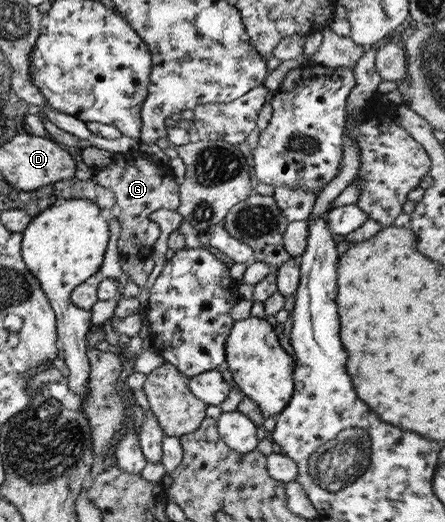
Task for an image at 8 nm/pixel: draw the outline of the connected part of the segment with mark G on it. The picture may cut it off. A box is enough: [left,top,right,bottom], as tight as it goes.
[90,149,179,257]

